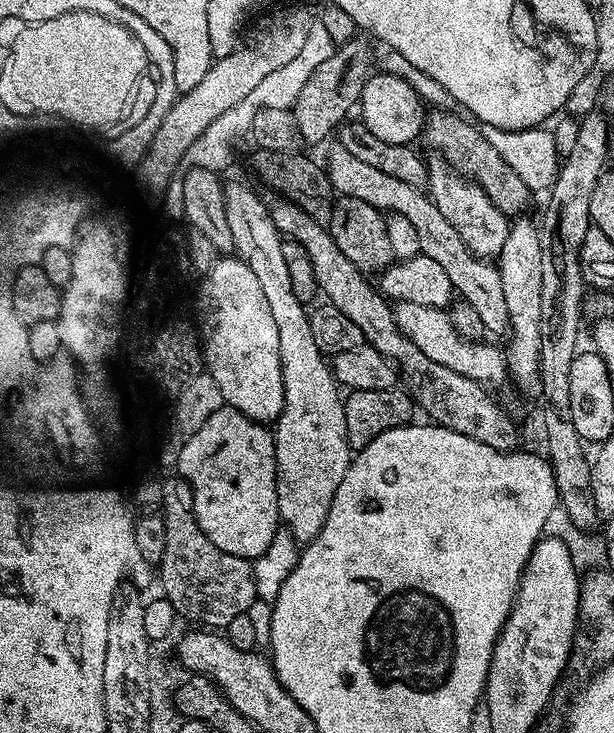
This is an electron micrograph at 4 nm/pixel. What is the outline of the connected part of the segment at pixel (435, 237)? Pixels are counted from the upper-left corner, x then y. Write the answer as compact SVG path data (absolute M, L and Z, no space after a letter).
M341 146L335 148L328 156L328 164L326 163L326 171L333 189L340 196L362 198L362 202L370 202L370 206L379 208L385 214L392 213L405 217L418 230L421 253L434 258L434 262L438 262L438 266L442 266L442 270L450 274L450 282L458 293L459 299L470 302L470 306L474 306L475 312L482 317L485 333L507 333L509 331L507 308L505 295L502 292L502 278L497 265L487 259L480 259L467 248L427 191L410 186L399 178L382 174L381 170L363 163L361 159L354 158Z

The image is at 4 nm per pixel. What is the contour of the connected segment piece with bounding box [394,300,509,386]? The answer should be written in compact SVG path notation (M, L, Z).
M401 300L395 305L394 311L402 334L406 334L406 338L410 338L410 342L414 342L414 346L418 346L418 350L422 350L422 354L426 354L426 358L430 358L466 378L477 380L479 384L485 386L500 384L503 380L505 382L509 379L505 353L500 348L496 349L494 345L488 344L489 342L462 338L448 321L448 313L445 309L418 306L418 302Z

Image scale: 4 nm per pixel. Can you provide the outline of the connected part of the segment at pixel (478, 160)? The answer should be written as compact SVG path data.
M452 110L429 111L424 122L423 143L428 143L433 148L431 149L433 153L442 156L454 170L481 187L486 197L490 198L494 206L507 217L516 218L527 213L528 203L534 198L534 192L527 188L517 171L502 158L501 154L490 146L481 129L471 119L455 114L456 112Z

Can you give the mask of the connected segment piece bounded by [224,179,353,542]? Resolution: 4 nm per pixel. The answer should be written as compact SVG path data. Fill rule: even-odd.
M229 179L224 185L224 201L235 255L248 264L250 270L254 270L258 282L262 285L262 292L266 294L266 302L269 303L271 313L274 314L274 322L278 325L278 348L282 358L284 382L284 406L282 414L274 422L278 510L283 527L297 542L307 542L314 539L322 530L326 522L326 514L330 514L334 494L338 494L338 486L342 486L342 478L346 474L348 465L352 463L353 453L348 447L346 438L346 414L342 388L337 383L324 352L318 350L318 342L314 342L309 309L294 294L290 273L286 267L286 257L282 254L284 240L270 218L265 197L260 197L250 185L243 184L240 180Z

